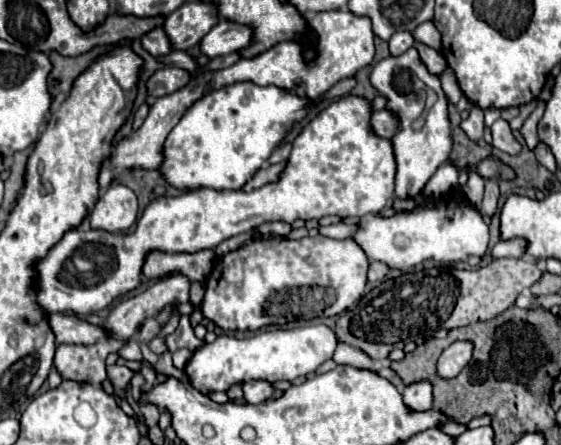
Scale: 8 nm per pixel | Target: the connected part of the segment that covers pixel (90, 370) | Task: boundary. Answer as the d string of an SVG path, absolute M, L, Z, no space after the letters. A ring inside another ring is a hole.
M104 340L90 346L58 344L54 356L54 368L64 380L92 382L94 386L106 380L106 356L122 348L124 340Z

